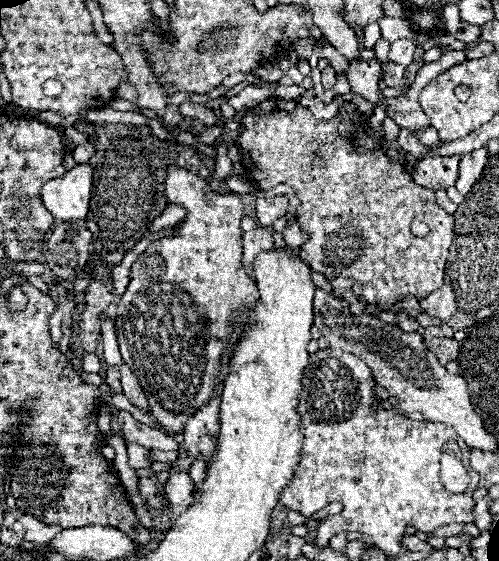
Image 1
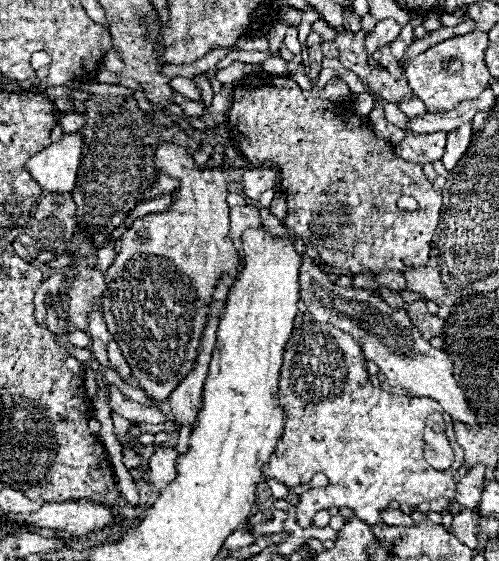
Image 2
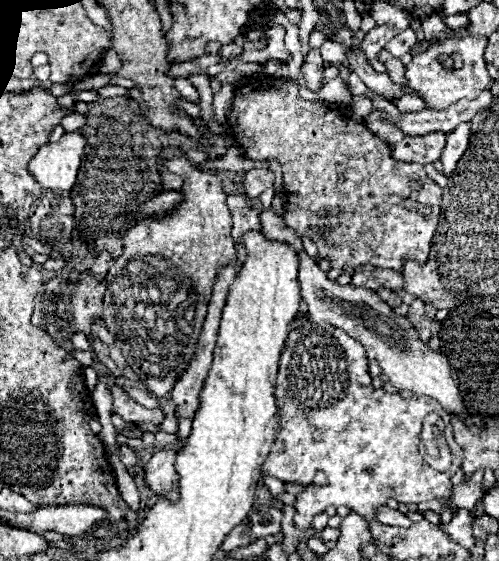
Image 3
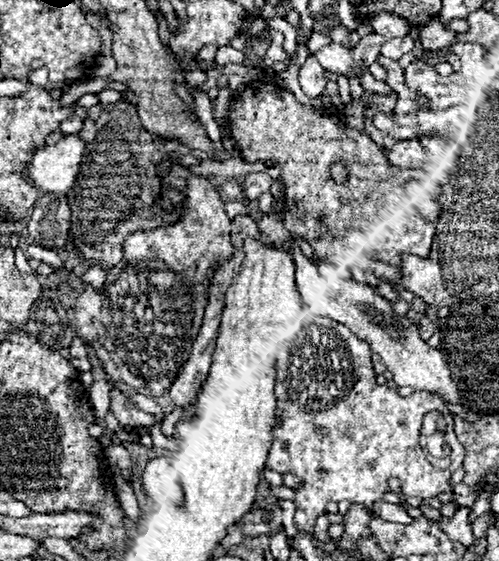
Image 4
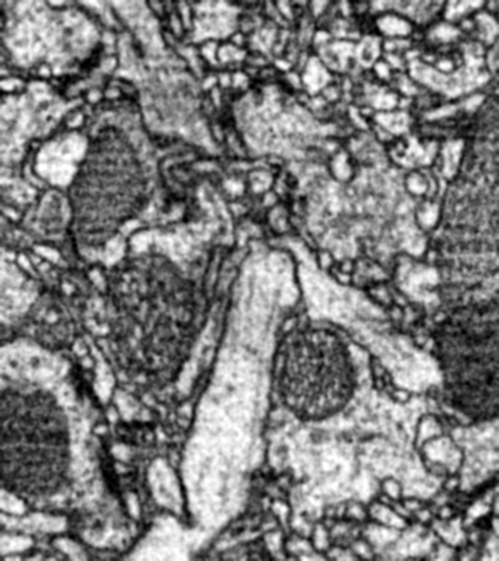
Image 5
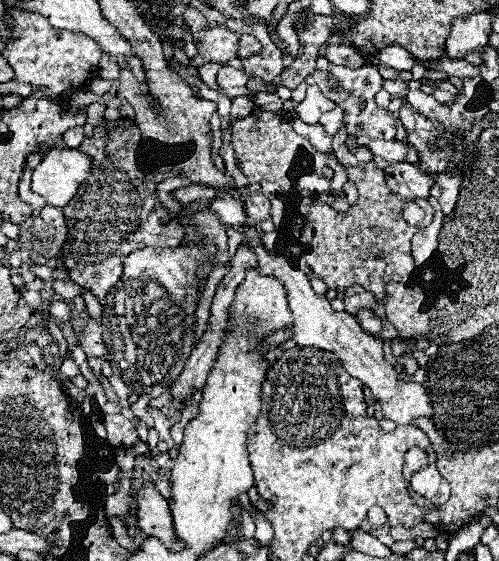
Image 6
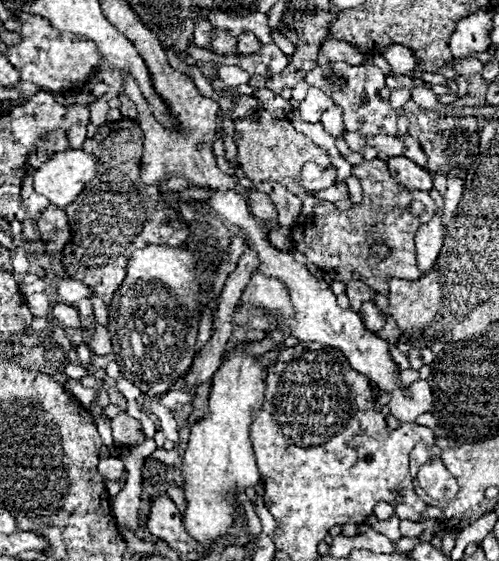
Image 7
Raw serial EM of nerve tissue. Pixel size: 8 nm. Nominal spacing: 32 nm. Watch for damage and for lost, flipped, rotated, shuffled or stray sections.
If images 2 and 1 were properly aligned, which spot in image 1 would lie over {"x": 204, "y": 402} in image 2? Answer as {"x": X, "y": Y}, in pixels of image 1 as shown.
{"x": 219, "y": 429}

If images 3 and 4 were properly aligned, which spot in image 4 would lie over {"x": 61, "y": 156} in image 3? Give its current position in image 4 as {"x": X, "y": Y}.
{"x": 58, "y": 160}

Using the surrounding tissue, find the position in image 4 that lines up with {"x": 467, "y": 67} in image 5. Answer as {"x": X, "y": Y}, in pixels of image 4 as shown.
{"x": 465, "y": 71}

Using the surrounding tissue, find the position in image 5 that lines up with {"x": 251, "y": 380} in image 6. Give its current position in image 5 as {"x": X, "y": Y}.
{"x": 260, "y": 355}

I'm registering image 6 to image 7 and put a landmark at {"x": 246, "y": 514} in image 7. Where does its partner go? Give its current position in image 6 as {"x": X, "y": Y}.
{"x": 238, "y": 517}

